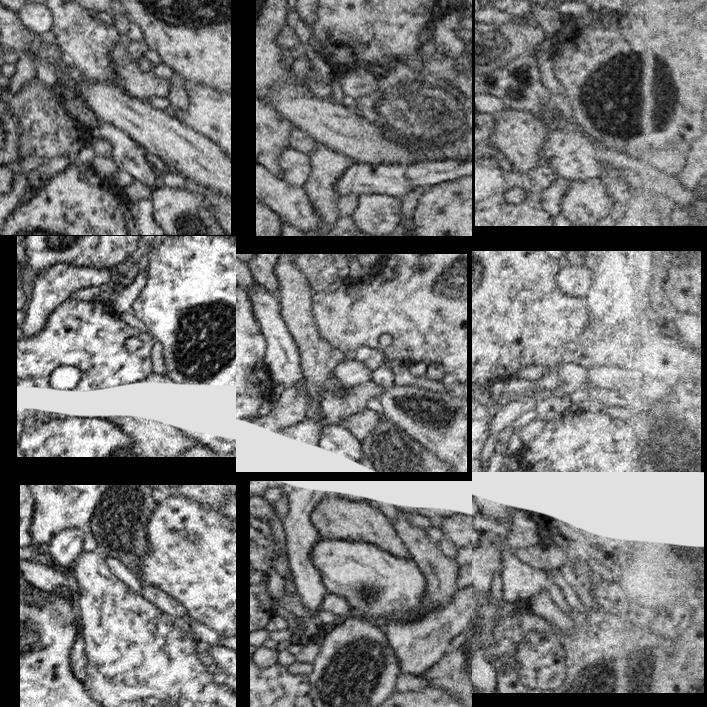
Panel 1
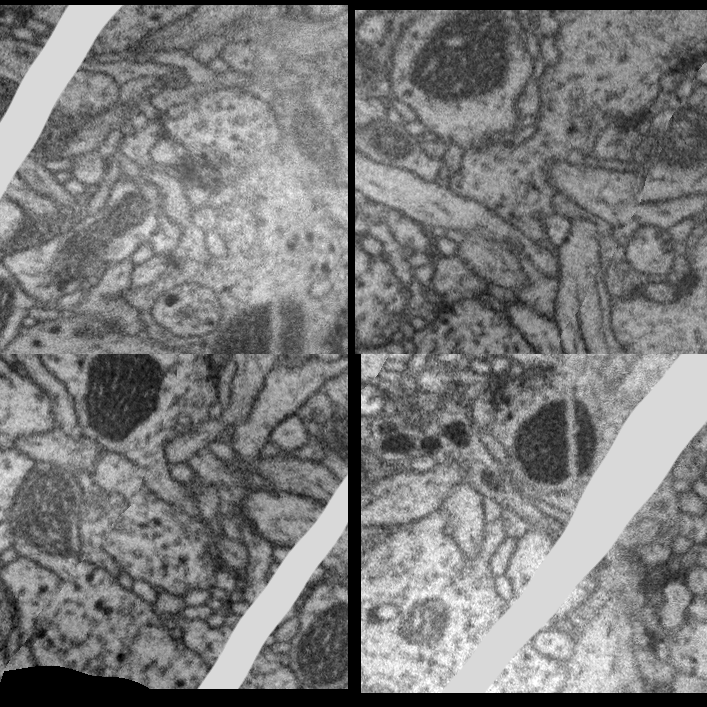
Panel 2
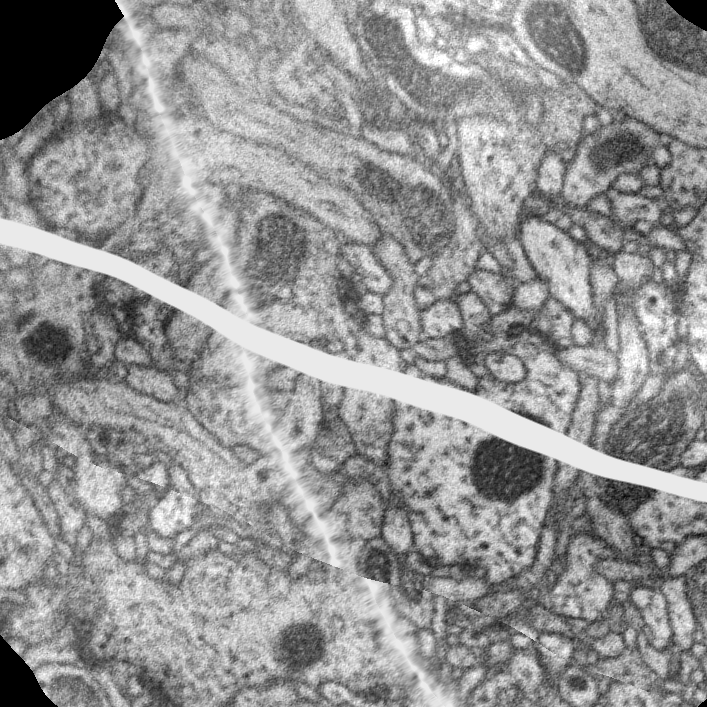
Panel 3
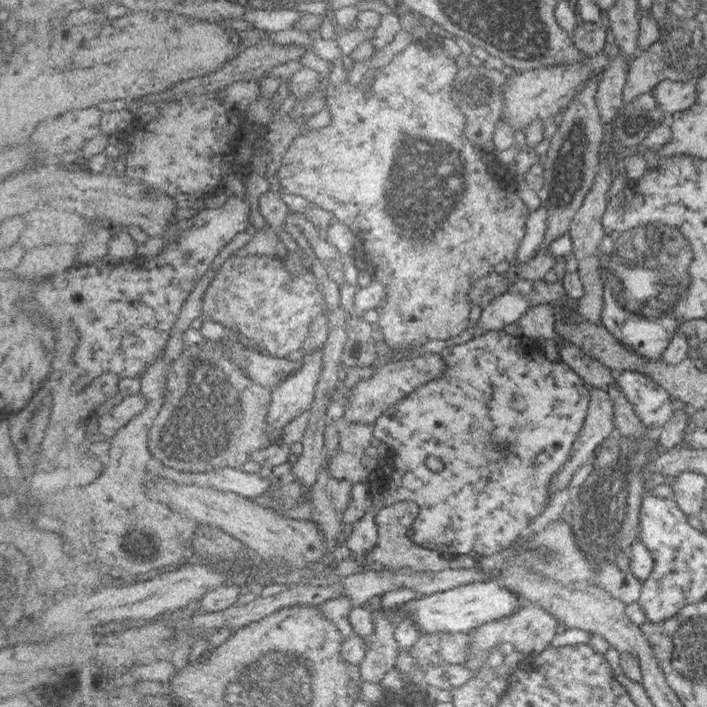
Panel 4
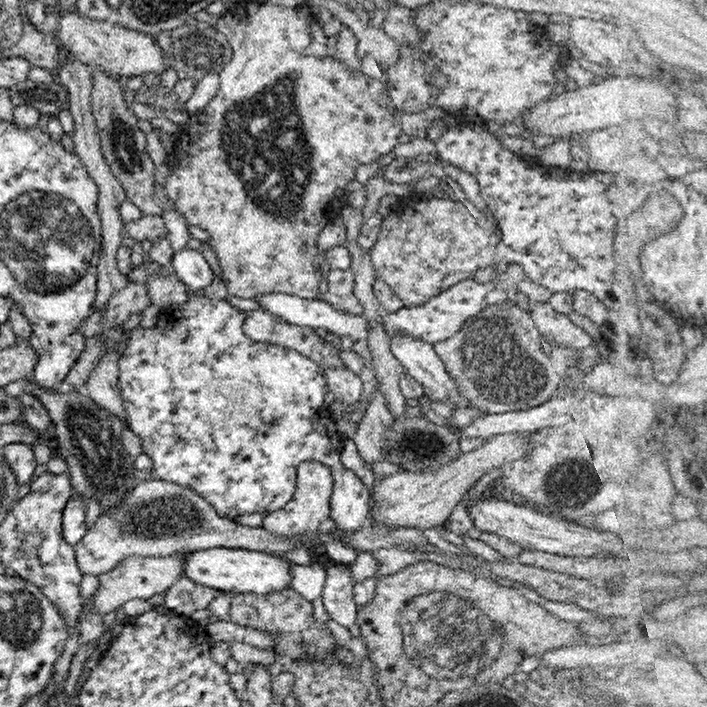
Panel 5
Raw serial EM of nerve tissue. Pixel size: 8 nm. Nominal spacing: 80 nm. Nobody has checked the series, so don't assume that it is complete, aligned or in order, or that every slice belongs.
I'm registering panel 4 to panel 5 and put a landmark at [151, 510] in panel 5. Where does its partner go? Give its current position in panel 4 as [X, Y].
[560, 544]

